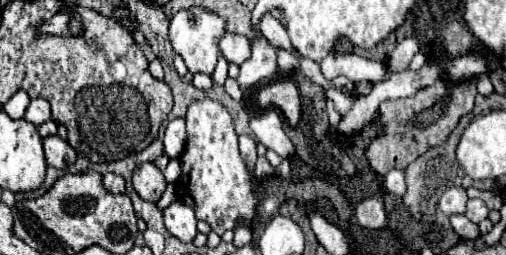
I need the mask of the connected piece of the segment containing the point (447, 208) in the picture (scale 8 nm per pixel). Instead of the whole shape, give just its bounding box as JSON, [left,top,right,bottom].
[438,186,468,216]

